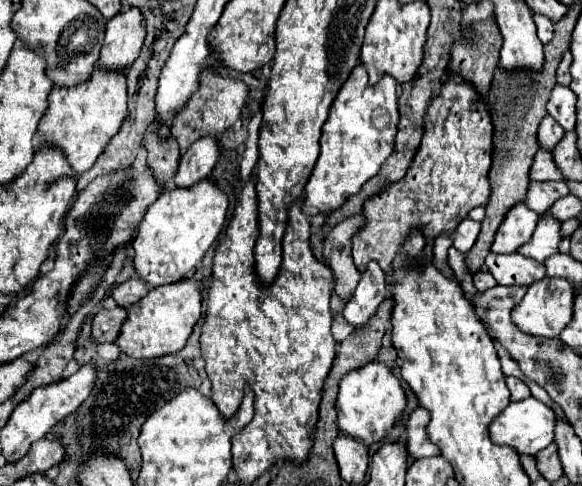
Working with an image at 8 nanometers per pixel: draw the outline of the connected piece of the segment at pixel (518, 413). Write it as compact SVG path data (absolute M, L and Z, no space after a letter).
M528 397L520 403L510 403L492 423L490 423L490 439L496 445L508 445L516 449L520 455L536 455L544 447L554 441L554 413L542 401Z

